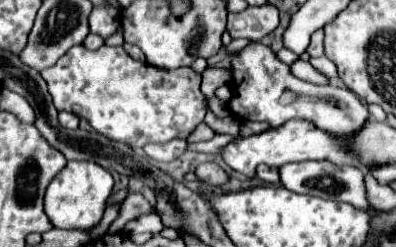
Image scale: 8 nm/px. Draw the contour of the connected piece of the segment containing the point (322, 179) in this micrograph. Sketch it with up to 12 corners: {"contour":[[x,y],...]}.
{"contour":[[306,160],[280,168],[296,194],[370,210],[364,172]]}

